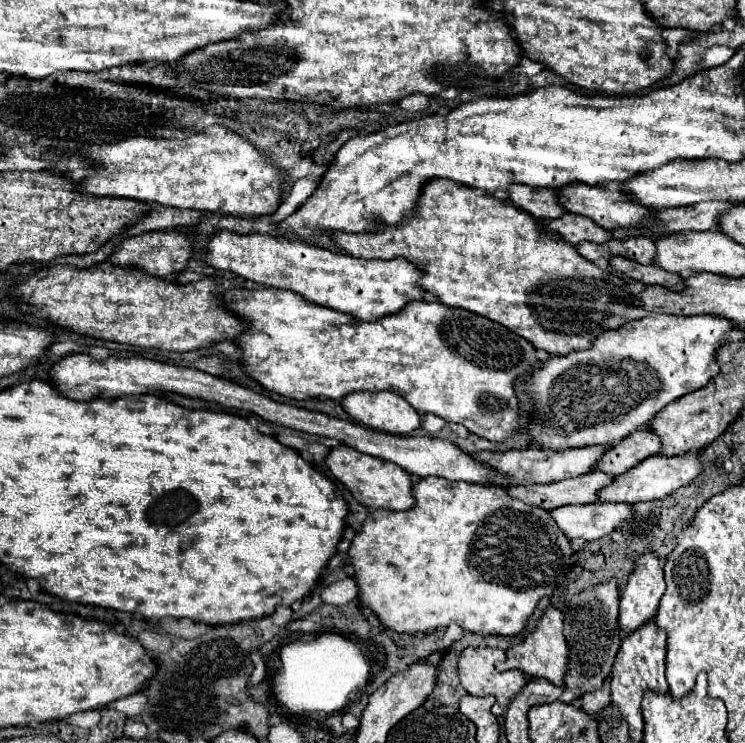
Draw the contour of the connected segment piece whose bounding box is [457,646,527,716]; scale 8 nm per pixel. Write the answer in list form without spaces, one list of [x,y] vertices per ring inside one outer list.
[[[465,648],[461,652],[461,658],[459,658],[459,666],[457,666],[457,674],[459,674],[459,680],[461,686],[471,694],[471,696],[489,696],[493,694],[497,698],[495,706],[493,706],[493,714],[495,716],[503,716],[505,710],[507,710],[507,704],[509,700],[527,684],[527,678],[523,676],[523,672],[519,670],[505,670],[505,672],[499,672],[495,668],[495,662],[501,662],[505,660],[505,652],[499,650],[499,648]]]

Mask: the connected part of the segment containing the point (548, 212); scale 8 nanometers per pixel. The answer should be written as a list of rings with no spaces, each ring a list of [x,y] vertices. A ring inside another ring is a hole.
[[[509,186],[509,202],[535,216],[537,220],[559,218],[565,210],[557,202],[557,194],[551,188],[531,188],[531,186]]]

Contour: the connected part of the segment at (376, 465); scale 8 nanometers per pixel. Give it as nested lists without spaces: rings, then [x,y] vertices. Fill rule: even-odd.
[[[339,444],[337,448],[333,448],[329,456],[325,458],[325,462],[327,462],[327,468],[333,472],[333,476],[345,484],[345,488],[353,494],[353,498],[359,504],[367,508],[385,508],[385,510],[395,510],[395,512],[401,512],[413,506],[411,476],[405,474],[399,466],[391,462],[381,462],[379,458],[373,458],[367,454],[359,454],[357,450],[345,444]]]

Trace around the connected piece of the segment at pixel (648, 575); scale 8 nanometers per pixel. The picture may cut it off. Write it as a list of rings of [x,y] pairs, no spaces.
[[[645,552],[637,556],[635,568],[629,574],[629,582],[621,592],[619,626],[625,630],[625,634],[653,620],[663,592],[665,592],[665,580],[659,554]]]

